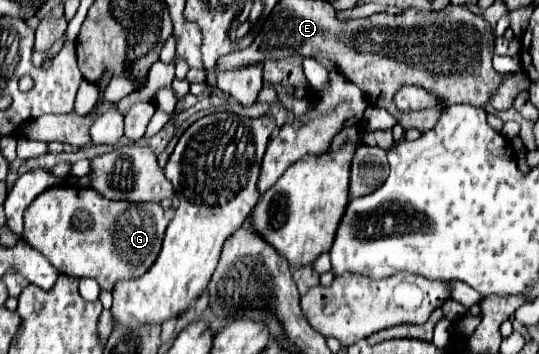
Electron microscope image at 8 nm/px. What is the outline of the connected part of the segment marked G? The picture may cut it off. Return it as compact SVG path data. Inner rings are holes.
M52 186L26 208L22 238L42 252L58 272L90 276L100 288L112 290L118 280L142 276L152 266L172 216L172 208L164 210L154 202L104 200L92 188Z

